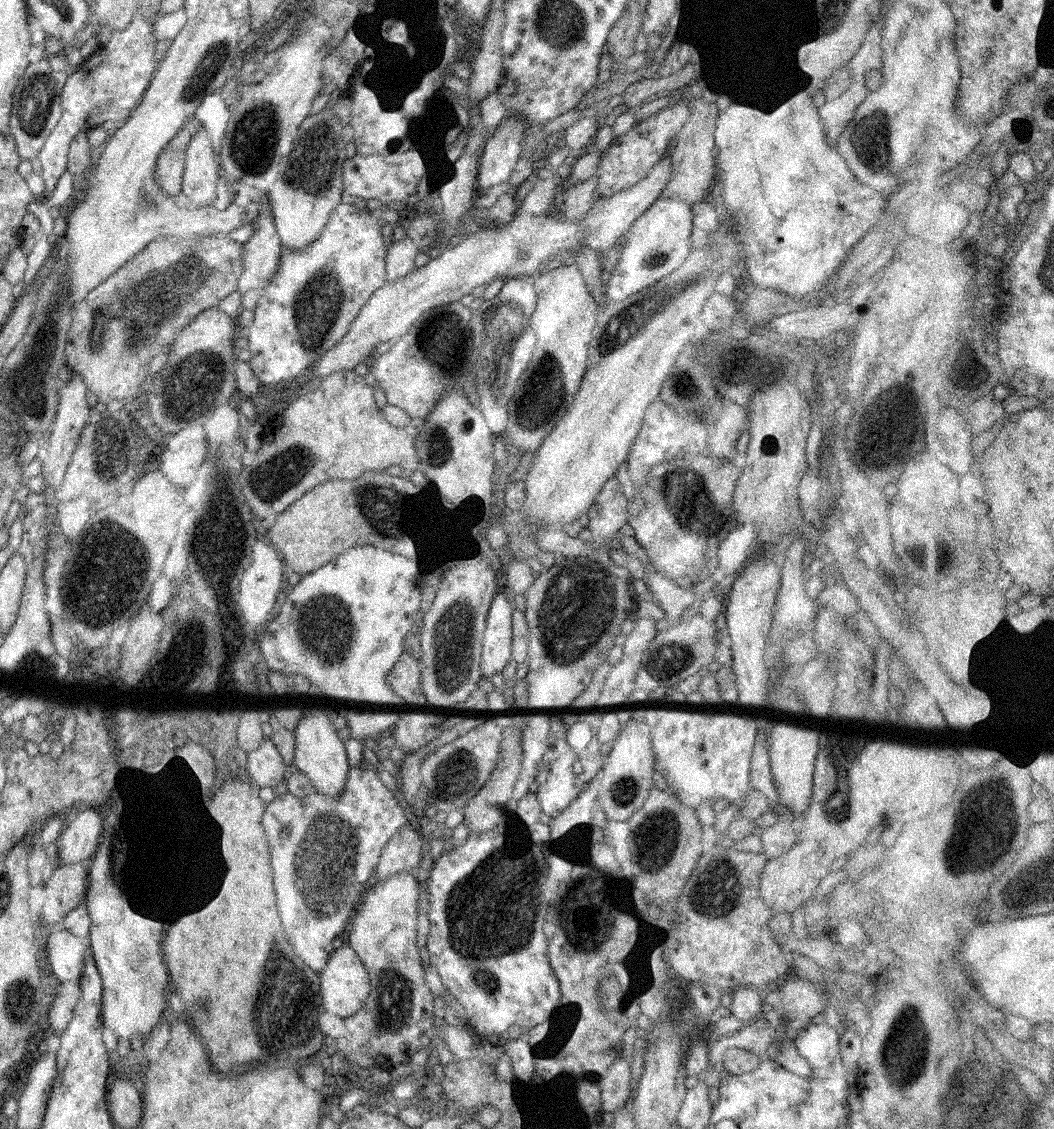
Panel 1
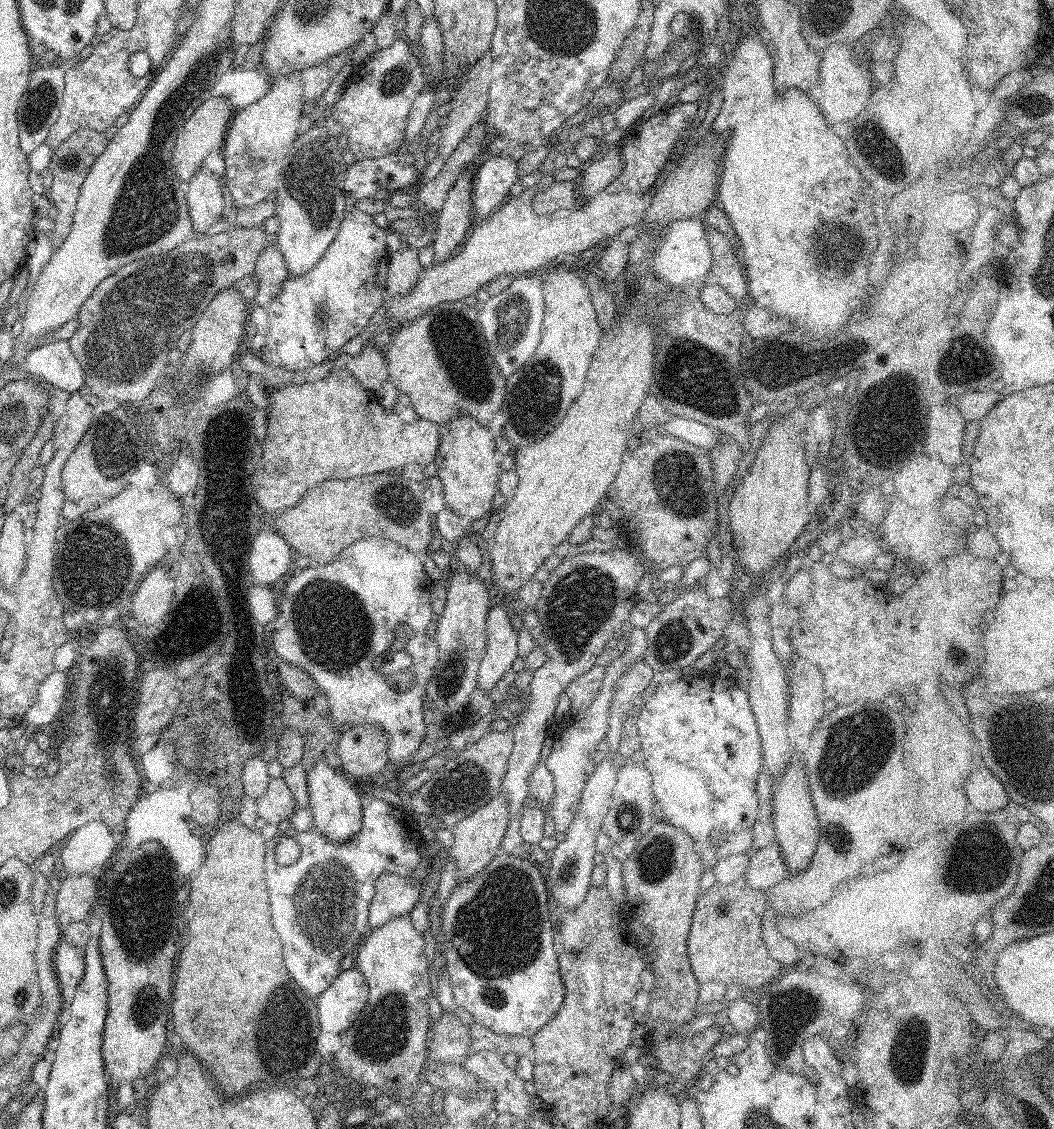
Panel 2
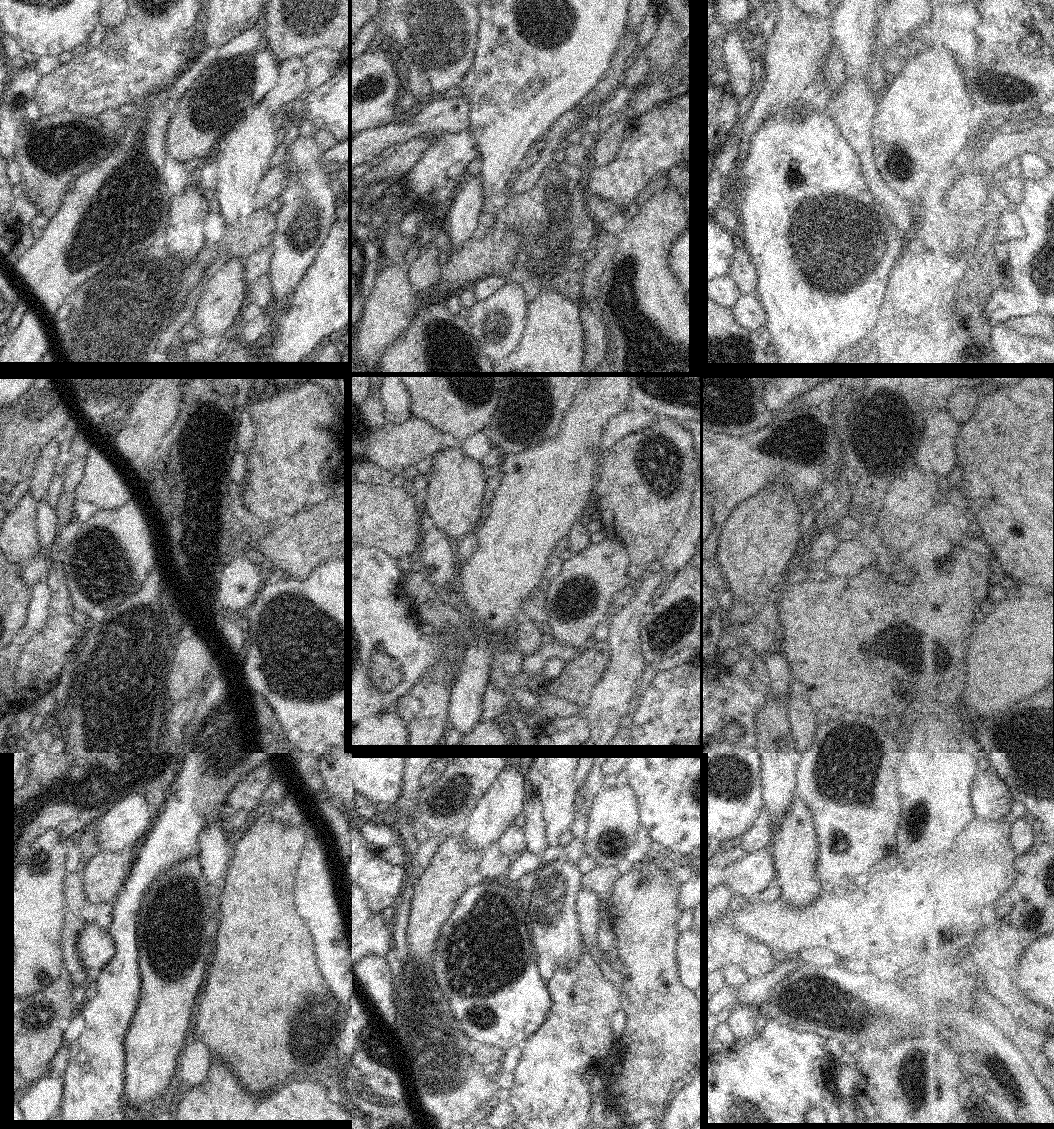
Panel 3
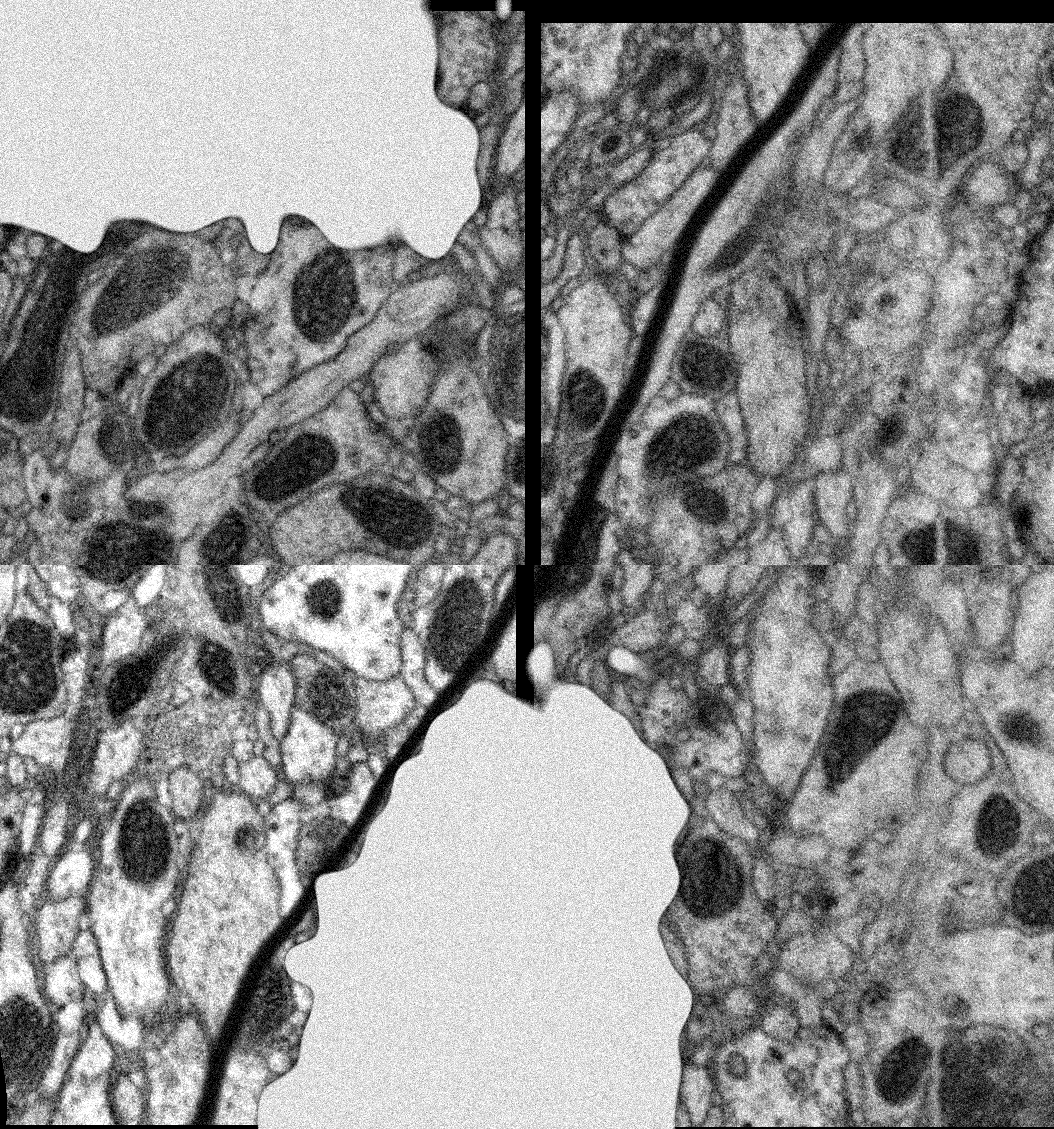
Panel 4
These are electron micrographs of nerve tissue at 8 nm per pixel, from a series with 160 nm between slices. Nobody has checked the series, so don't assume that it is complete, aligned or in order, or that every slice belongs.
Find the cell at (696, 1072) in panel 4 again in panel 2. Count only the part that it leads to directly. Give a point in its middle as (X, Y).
(691, 1127)

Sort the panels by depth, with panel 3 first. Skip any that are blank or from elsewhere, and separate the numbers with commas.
3, 2, 1, 4

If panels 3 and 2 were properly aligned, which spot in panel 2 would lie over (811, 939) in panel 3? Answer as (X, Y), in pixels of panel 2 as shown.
(814, 942)

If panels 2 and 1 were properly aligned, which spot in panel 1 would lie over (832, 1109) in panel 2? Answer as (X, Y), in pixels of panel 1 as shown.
(832, 1103)

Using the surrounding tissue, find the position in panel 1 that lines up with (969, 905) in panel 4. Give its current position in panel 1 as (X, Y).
(967, 890)

